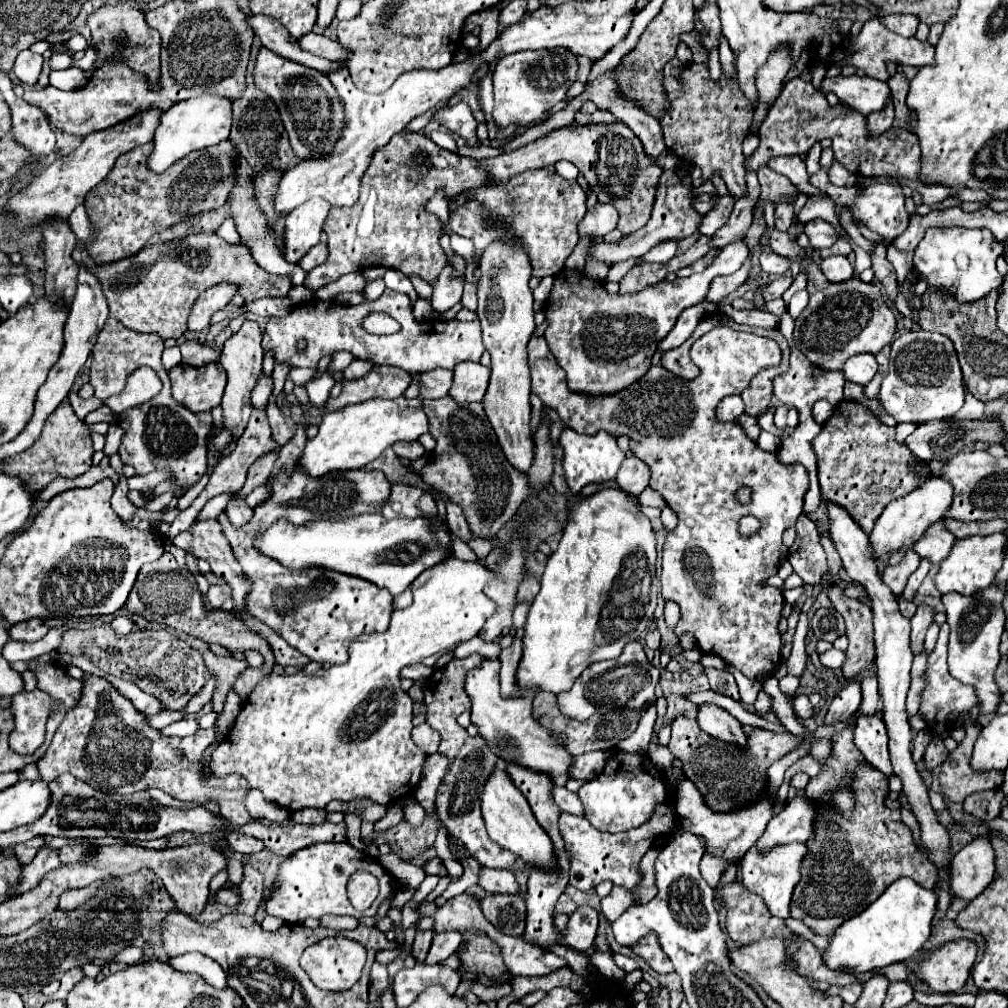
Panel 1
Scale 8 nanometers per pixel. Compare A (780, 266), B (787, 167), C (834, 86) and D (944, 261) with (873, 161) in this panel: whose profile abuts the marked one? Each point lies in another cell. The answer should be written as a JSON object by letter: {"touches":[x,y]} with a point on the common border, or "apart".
{"A":"apart","B":{"touches":[783,156]},"C":{"touches":[854,108]},"D":"apart"}

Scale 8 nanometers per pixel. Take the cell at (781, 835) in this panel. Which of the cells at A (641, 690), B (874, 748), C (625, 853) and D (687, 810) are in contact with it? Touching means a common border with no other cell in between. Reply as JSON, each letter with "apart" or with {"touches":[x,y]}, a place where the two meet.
{"A":"apart","B":"apart","C":"apart","D":{"touches":[763,832]}}

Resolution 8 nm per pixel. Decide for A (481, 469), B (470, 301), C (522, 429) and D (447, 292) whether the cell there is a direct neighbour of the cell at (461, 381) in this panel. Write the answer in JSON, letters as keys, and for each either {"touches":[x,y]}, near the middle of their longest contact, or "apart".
{"A":{"touches":[464,403]},"B":"apart","C":{"touches":[487,384]},"D":"apart"}

